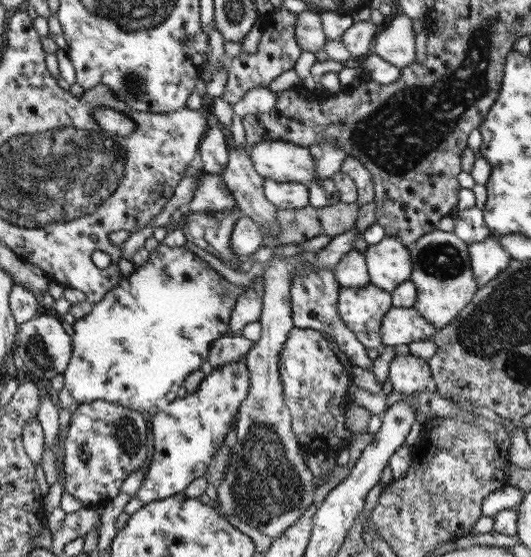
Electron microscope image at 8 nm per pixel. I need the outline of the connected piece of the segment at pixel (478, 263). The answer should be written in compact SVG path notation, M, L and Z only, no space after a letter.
M493 236L468 245L468 252L478 290L507 268L511 261L509 254L501 248L499 240Z

